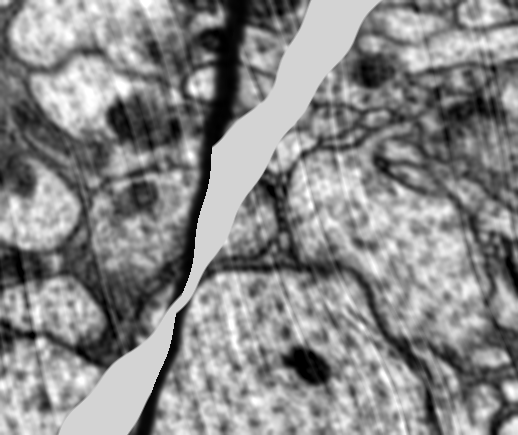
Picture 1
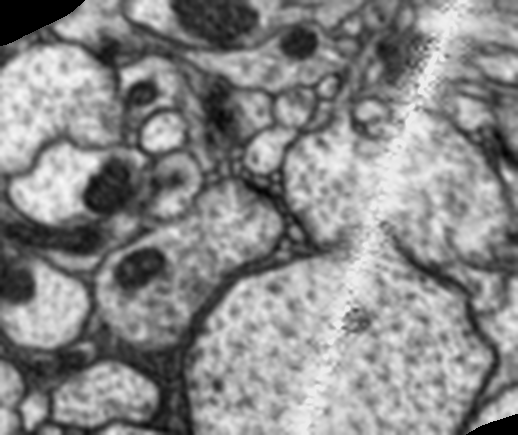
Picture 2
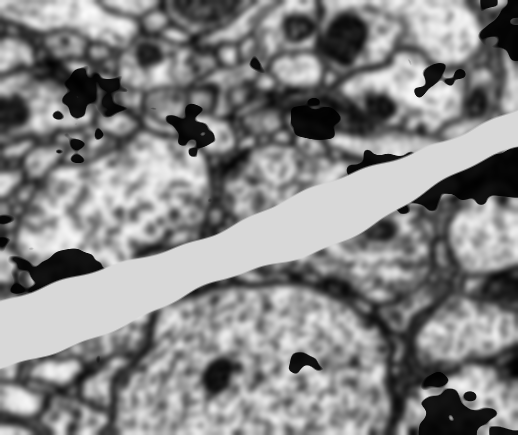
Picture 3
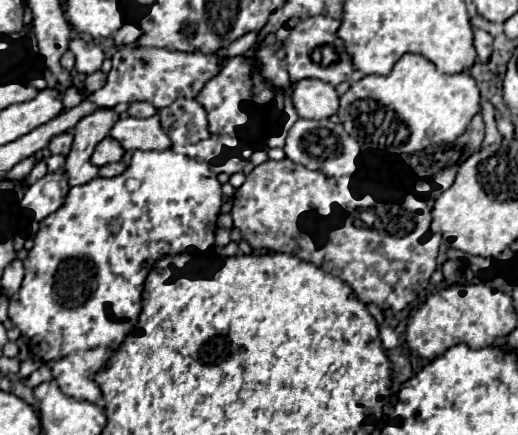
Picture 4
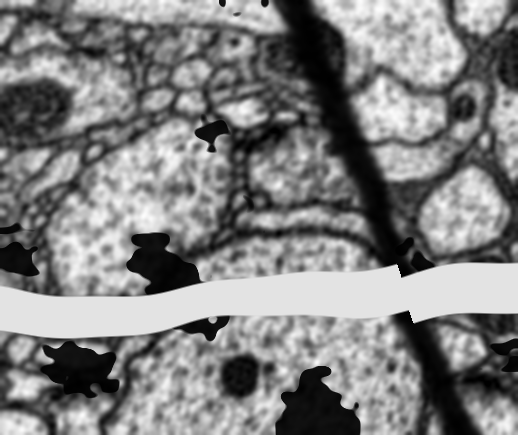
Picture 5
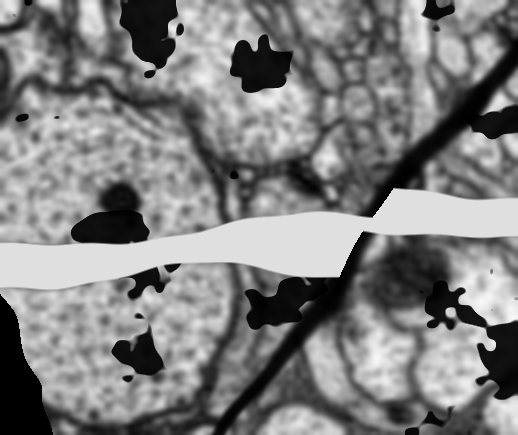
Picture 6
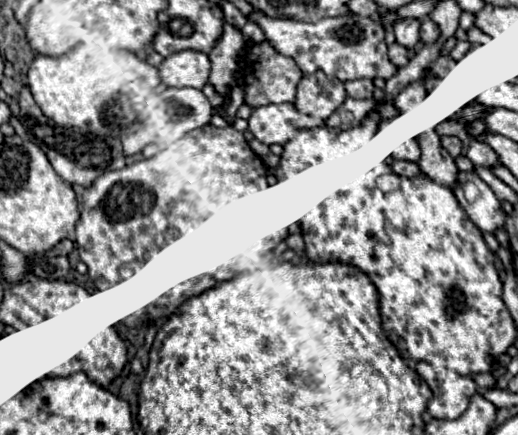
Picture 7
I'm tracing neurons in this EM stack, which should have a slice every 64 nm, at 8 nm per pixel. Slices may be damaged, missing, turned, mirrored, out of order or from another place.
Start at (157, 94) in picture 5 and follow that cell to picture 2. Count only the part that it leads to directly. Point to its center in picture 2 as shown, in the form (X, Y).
(368, 111)

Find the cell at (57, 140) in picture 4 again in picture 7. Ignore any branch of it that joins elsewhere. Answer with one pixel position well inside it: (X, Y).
(452, 145)

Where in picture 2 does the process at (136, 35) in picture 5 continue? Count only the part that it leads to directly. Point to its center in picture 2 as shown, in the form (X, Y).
(353, 26)

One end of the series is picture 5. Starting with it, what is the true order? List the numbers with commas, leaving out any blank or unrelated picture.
5, 6, 3, 1, 2, 7, 4

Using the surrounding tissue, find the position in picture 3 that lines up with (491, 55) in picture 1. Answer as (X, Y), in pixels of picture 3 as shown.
(41, 20)

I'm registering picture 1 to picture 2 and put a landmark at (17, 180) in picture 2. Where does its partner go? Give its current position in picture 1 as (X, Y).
(38, 72)

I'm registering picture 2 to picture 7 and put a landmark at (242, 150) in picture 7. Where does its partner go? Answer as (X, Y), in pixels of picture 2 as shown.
(247, 193)

